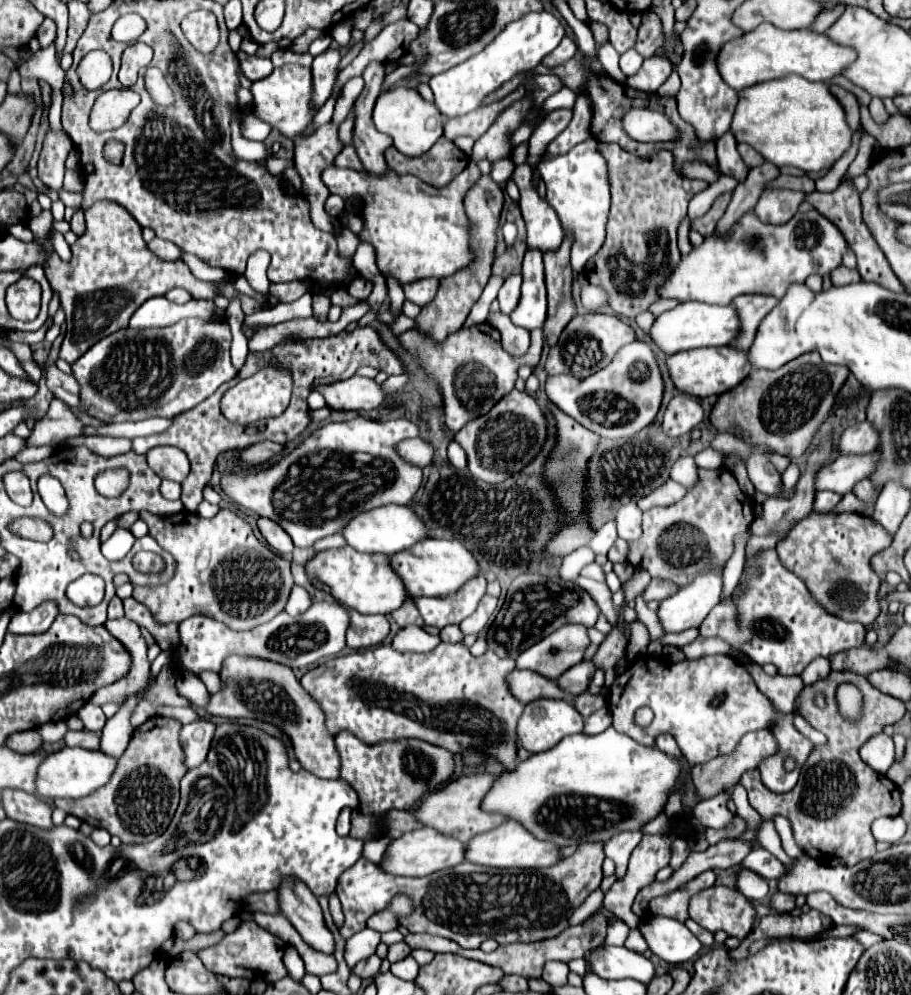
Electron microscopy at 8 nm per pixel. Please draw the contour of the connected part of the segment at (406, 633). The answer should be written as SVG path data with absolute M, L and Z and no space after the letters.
M407 625L403 629L399 629L399 633L393 637L393 649L405 653L405 651L417 651L417 653L423 653L423 651L431 651L435 649L441 639L435 637L435 635L429 635L425 633L421 627L417 625Z

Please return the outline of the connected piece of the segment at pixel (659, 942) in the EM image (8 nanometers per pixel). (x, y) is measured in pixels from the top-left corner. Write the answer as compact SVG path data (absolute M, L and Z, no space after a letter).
M654 916L639 923L639 931L647 939L649 949L671 965L681 965L689 959L695 959L701 951L697 937L675 919Z

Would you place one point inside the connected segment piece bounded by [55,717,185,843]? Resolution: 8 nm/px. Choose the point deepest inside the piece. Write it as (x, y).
(138, 803)

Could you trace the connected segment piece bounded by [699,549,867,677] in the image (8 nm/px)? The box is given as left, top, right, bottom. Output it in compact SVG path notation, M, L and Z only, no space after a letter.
M775 549L759 553L753 565L759 569L759 575L751 577L747 593L739 601L727 599L713 607L699 627L703 637L721 637L743 651L751 661L759 665L773 663L777 671L787 677L801 675L805 665L817 657L831 657L839 651L863 645L865 627L833 617L821 609L805 583L781 565Z

